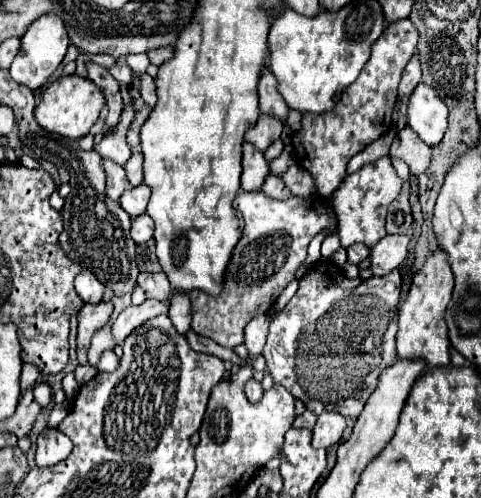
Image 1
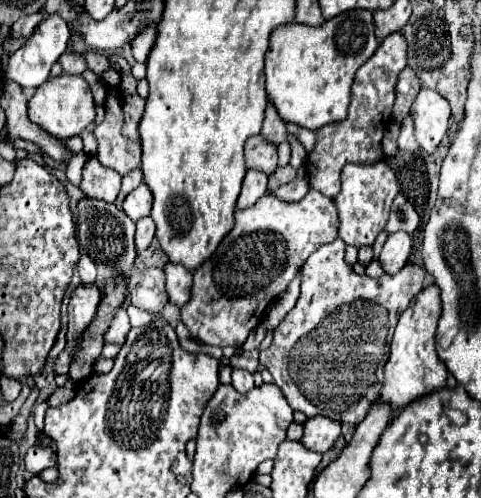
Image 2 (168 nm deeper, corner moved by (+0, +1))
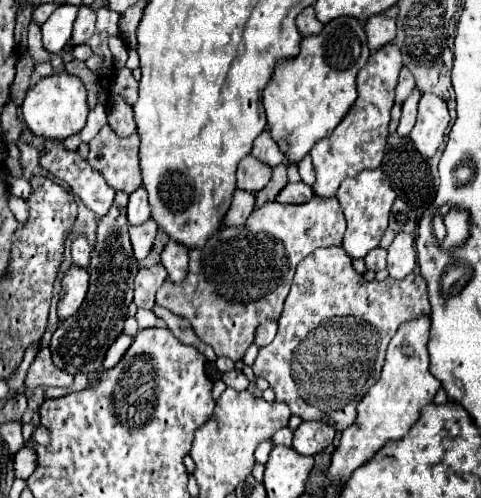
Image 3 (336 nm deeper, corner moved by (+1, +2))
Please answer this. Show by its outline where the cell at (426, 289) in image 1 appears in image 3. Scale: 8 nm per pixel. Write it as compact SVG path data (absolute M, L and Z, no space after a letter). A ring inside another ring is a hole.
M418 316L414 320L408 320L398 328L396 336L388 346L386 362L382 366L378 382L358 404L358 418L354 420L354 424L342 432L340 444L334 450L332 464L328 468L328 482L348 480L352 472L362 464L366 464L370 456L376 454L388 440L402 438L410 430L410 426L418 420L420 410L434 400L442 384L428 370L428 350L426 350L428 330L430 330L428 316Z

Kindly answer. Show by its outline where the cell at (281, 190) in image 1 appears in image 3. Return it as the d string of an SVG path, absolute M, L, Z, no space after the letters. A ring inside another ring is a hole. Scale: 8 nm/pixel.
M300 180L300 182L288 182L288 184L280 190L280 194L276 196L276 200L282 202L282 204L304 204L304 202L308 202L312 196L314 196L312 188Z

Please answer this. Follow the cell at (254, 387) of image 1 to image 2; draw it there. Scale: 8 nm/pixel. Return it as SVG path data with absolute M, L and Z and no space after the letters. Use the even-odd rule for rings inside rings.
M233 369L231 377L233 377L231 385L233 385L239 393L247 393L247 391L251 391L251 389L255 387L255 385L253 385L253 375L251 375L249 371L243 371L243 369Z

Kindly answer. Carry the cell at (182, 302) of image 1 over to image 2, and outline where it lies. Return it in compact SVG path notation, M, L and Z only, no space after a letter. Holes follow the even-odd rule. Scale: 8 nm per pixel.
M167 263L165 265L167 275L167 293L169 301L183 307L189 301L189 289L191 289L191 271L187 271L183 265Z

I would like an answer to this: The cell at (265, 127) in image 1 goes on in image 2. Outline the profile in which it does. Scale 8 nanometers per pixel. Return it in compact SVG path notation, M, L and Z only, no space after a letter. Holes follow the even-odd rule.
M261 135L247 139L245 145L245 167L257 169L265 175L273 175L277 169L277 147L267 143Z

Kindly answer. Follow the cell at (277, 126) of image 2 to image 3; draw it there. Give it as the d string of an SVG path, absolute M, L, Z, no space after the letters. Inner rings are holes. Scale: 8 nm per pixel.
M264 130L256 140L254 140L254 148L252 154L266 162L268 166L276 166L276 164L284 164L286 162L286 154L278 148L278 144L274 142L274 138L270 136L270 130Z

